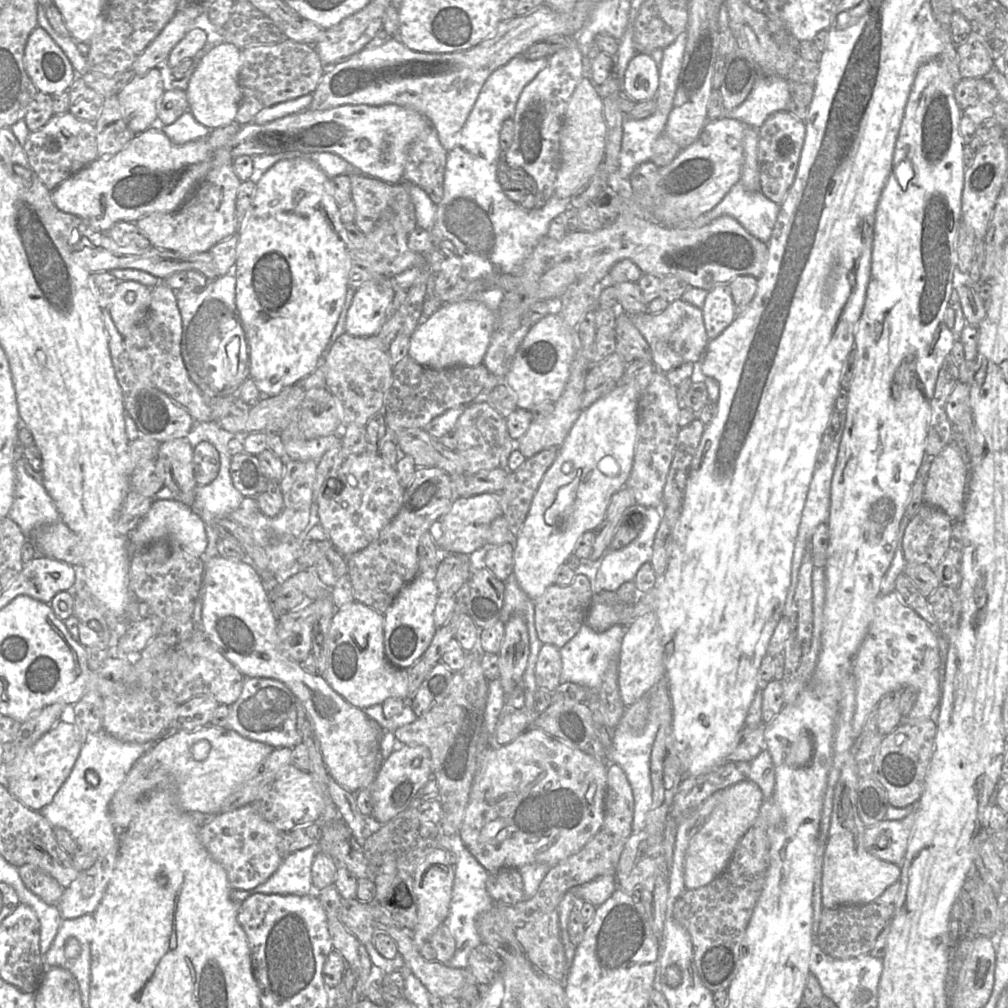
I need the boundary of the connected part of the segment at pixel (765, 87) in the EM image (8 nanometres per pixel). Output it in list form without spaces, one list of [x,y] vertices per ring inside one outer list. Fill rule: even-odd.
[[[759,70],[746,100],[738,107],[724,111],[723,117],[736,119],[749,127],[759,129],[771,114],[788,111],[791,99],[785,77],[763,74]]]

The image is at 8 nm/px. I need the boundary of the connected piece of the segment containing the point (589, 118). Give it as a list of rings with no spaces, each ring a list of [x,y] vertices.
[[[582,77],[574,89],[560,129],[560,164],[555,181],[554,195],[569,199],[596,171],[606,145],[607,126],[603,114],[603,99],[593,83]]]

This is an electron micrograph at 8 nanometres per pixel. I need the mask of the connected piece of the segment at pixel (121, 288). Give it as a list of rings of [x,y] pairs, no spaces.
[[[120,281],[108,312],[123,337],[145,318],[150,302],[151,288],[135,281]]]

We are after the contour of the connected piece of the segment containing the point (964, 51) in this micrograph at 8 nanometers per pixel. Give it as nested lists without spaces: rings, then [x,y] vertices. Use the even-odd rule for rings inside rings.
[[[973,32],[957,47],[957,55],[962,79],[985,78],[997,65],[983,39]]]

